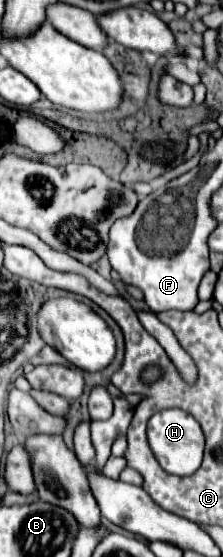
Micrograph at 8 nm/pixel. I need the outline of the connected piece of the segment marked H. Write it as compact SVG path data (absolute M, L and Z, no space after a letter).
M163 409L147 423L147 443L157 463L171 475L193 475L203 459L203 431L195 417L183 409Z

